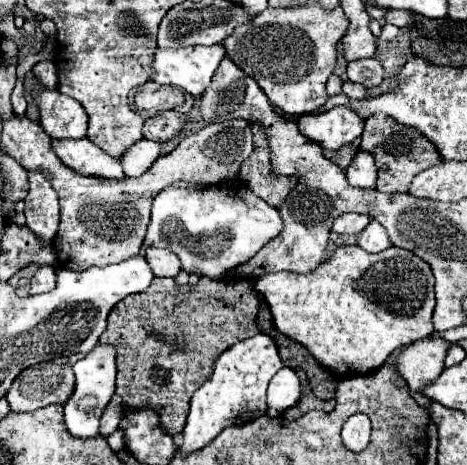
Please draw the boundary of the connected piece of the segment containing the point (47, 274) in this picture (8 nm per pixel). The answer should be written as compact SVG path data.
M42 265L38 267L38 271L34 273L32 281L30 281L30 293L36 295L36 293L46 293L46 291L52 291L56 287L56 273L54 273L54 267L48 267L48 265Z

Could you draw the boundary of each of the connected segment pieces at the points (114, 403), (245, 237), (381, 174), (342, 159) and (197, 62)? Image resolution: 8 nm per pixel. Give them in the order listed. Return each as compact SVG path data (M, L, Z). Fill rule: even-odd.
M114 395L114 399L108 403L104 415L102 415L102 421L100 421L100 435L102 437L108 437L112 431L118 429L120 425L120 419L124 415L124 405L122 405L122 399L118 395Z
M230 181L212 185L204 191L182 191L176 187L162 189L152 203L152 217L144 247L156 245L160 248L176 246L183 271L220 281L228 271L250 261L270 239L282 229L278 209L270 207L264 199L256 197L242 181ZM194 245L194 253L192 247Z
M372 115L372 117L366 119L366 127L364 127L364 133L362 133L360 149L362 151L370 151L374 155L376 167L378 167L376 189L378 191L386 191L386 193L408 191L412 179L420 171L440 163L440 155L438 155L436 147L432 143L428 143L428 139L424 139L416 129L404 127L404 125L396 123L394 119L386 117L386 115Z
M350 143L350 145L346 145L346 147L340 147L338 151L326 151L326 155L344 171L344 169L352 163L352 159L354 159L354 155L356 155L356 149L354 149L352 143Z
M194 45L178 51L156 51L152 63L152 81L176 85L194 97L202 97L202 91L210 85L214 71L218 69L218 63L220 59L214 47Z

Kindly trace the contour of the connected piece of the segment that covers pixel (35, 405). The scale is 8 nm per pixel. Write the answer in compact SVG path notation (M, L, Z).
M82 355L60 357L60 359L54 359L54 361L48 361L48 363L26 367L26 371L22 371L18 375L18 379L14 379L14 385L10 387L10 393L6 393L6 401L10 403L12 411L36 411L36 409L46 407L50 403L66 403L66 399L70 397L70 393L74 389L72 365L80 357Z

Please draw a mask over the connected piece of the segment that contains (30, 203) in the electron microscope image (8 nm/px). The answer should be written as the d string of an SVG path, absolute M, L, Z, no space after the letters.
M28 171L28 195L24 199L26 227L44 243L50 243L58 231L60 205L54 187L40 171Z

